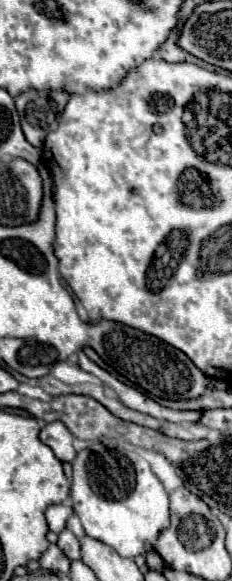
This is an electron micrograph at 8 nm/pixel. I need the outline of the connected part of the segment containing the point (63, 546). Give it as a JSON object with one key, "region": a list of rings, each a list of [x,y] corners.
{"region":[[[62,530],[58,534],[58,548],[70,558],[70,560],[80,560],[80,540],[70,532]]]}

